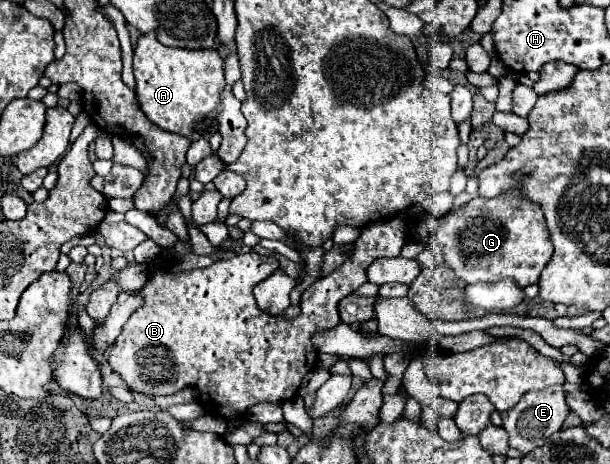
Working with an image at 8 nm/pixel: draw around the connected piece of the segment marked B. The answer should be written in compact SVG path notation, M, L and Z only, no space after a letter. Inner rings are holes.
M395 217L395 219L387 219L387 221L379 221L379 223L371 223L367 227L361 229L361 235L359 239L355 241L355 251L349 259L345 259L333 273L325 275L323 281L317 281L313 283L308 289L304 291L301 296L301 315L297 317L285 317L285 315L269 315L265 311L261 311L257 307L257 301L253 297L253 287L257 283L261 283L263 279L267 279L269 275L273 275L279 267L279 261L275 257L263 257L263 255L257 255L257 253L243 253L243 255L237 255L237 257L231 257L231 259L221 259L221 261L215 261L213 265L205 267L205 269L195 269L195 271L189 271L189 273L181 273L181 275L171 275L171 269L167 265L159 267L153 277L149 277L147 285L143 287L143 297L145 297L145 303L129 317L129 321L123 325L123 331L121 335L115 339L113 343L113 349L111 349L111 355L109 355L109 365L111 369L127 383L129 389L137 391L137 393L145 393L145 395L171 395L183 387L197 387L199 389L199 403L203 405L203 409L207 413L213 413L213 415L221 415L223 419L227 417L243 417L253 405L257 403L265 403L265 401L289 401L297 395L297 389L303 381L303 377L315 367L317 363L317 349L311 341L311 337L315 333L321 333L321 331L327 331L327 329L333 329L341 323L341 317L339 317L339 311L337 311L337 305L343 297L351 295L355 289L359 289L365 281L367 281L367 267L375 261L375 259L381 259L381 257L399 257L401 253L401 247L405 245L409 237L409 229L407 229L407 219L405 217Z

